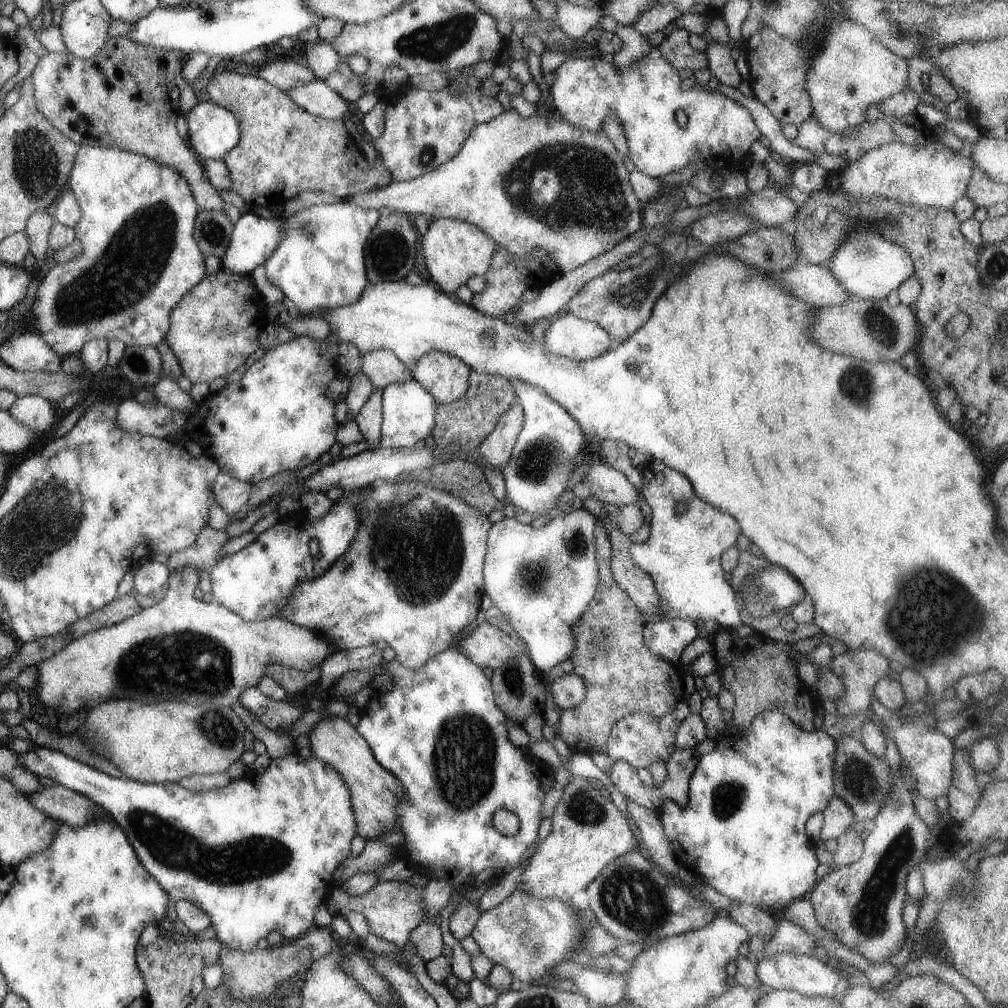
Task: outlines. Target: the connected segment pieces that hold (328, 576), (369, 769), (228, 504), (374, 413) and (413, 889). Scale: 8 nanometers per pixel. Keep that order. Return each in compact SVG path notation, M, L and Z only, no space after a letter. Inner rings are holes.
M395 479L394 481L385 481L384 484L373 483L367 487L353 489L349 491L352 496L360 496L356 508L361 512L361 524L358 526L356 538L354 542L343 556L320 577L310 578L298 584L290 600L281 602L282 608L278 612L278 617L290 620L290 623L298 627L310 630L318 638L325 640L326 644L334 646L335 649L354 649L377 644L384 641L396 653L395 660L409 670L421 668L422 664L426 664L426 660L432 656L438 655L440 652L453 647L471 627L475 625L476 616L480 610L484 590L483 590L483 564L485 562L486 552L488 551L487 536L492 528L492 522L488 518L486 512L474 508L472 504L466 504L466 500L462 496L454 496L454 492L449 489L442 488L442 484L431 484L430 482L420 482L420 480Z
M320 713L320 720L308 734L312 755L346 782L358 836L378 839L386 830L395 830L396 806L402 798L400 782L375 760L368 742L346 717Z
M220 472L213 481L213 493L216 502L227 514L236 514L247 505L252 485L248 482L231 477L228 473Z
M375 389L356 414L355 422L364 438L368 440L370 449L381 447L382 400L383 390Z
M381 880L362 896L349 896L341 888L331 894L326 900L326 908L331 914L348 914L348 910L354 910L362 914L368 922L370 932L373 932L378 938L393 942L401 948L406 944L409 935L422 922L426 921L424 906L422 906L423 889L418 886L412 886L407 882L383 882Z

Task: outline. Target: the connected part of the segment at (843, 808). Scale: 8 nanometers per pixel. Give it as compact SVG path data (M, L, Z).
M837 797L830 800L826 809L822 812L823 826L820 832L820 840L826 842L830 839L837 840L854 823L854 812L850 806Z

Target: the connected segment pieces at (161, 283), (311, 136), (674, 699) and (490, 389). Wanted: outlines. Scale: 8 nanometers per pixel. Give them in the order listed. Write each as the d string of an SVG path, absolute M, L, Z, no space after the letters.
M80 145L76 152L72 170L68 174L67 187L74 194L80 208L80 220L74 226L76 240L80 242L82 250L70 261L58 263L54 269L48 270L46 274L40 275L38 292L29 312L26 315L26 322L31 326L30 330L39 333L40 336L54 348L56 354L63 358L80 352L82 346L94 338L106 338L109 342L113 339L124 342L126 346L150 346L157 347L165 341L166 334L170 329L170 312L174 306L184 298L194 286L197 286L206 276L205 258L199 250L196 240L194 240L194 226L196 216L198 216L198 204L192 196L190 184L182 174L178 174L174 168L160 164L152 158L146 158L142 154L130 152L118 146L87 146Z
M221 71L214 74L208 82L206 91L210 101L226 110L230 110L240 120L240 142L223 157L228 168L232 184L230 190L239 194L249 206L263 206L271 209L272 206L285 204L289 199L308 192L328 192L343 200L358 193L366 193L373 189L386 188L392 181L390 170L382 164L379 157L374 164L368 162L349 133L344 119L328 119L315 116L298 108L286 91L275 88L258 76L244 76L236 72Z
M600 523L594 530L594 546L600 583L597 595L574 624L574 652L569 659L573 674L584 682L586 695L574 708L552 715L557 734L573 752L604 748L614 724L624 716L647 713L652 717L662 717L674 711L684 698L684 673L679 666L656 656L648 648L644 642L642 614L612 577L609 570L612 544L606 528Z
M472 371L469 380L470 386L462 398L447 404L436 402L432 444L437 446L460 444L466 450L478 447L482 444L482 440L494 431L498 420L506 414L506 410L517 402L512 381L502 376Z

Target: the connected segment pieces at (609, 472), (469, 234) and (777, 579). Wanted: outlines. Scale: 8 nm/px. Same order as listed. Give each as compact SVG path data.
M596 458L582 461L590 467L582 482L589 486L591 496L600 503L616 507L642 503L641 492L632 487L622 472Z
M449 217L434 219L422 238L422 254L428 272L440 291L454 294L474 276L484 276L496 252L496 242L478 226Z
M750 552L740 553L738 566L731 571L730 585L736 596L743 625L755 634L765 634L780 625L782 618L805 598L804 588L784 568L770 564L766 558L756 558Z

